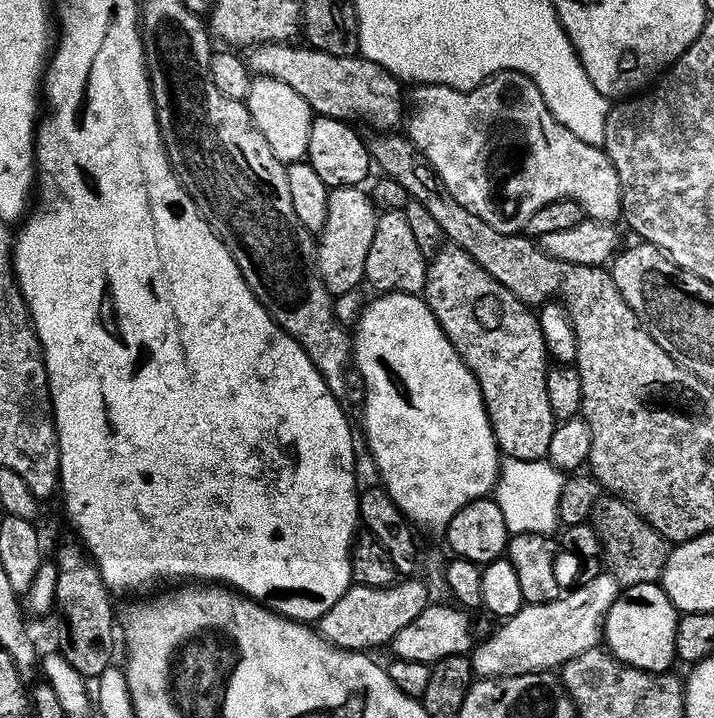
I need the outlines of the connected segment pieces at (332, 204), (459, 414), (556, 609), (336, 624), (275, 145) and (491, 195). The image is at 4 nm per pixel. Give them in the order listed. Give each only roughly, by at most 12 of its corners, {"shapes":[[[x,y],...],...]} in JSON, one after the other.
{"shapes":[[[329,191],[316,268],[333,297],[361,287],[378,209]],[[423,295],[352,336],[364,440],[413,525],[485,499],[502,453]],[[611,572],[525,604],[477,643],[475,677],[547,672],[597,647]],[[417,578],[352,584],[322,614],[336,648],[391,645],[430,603]],[[256,76],[246,103],[287,166],[307,157],[314,113],[294,86]],[[521,72],[418,84],[406,135],[482,222],[621,215],[603,147]]]}

